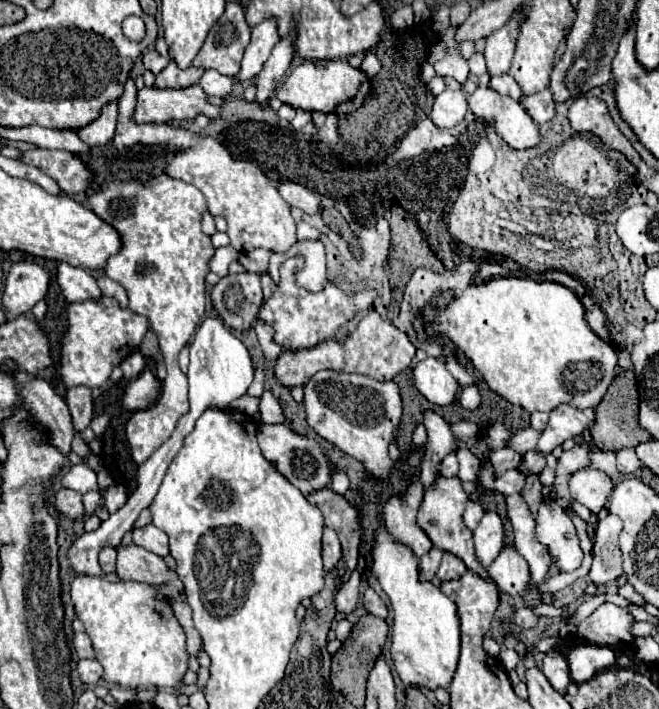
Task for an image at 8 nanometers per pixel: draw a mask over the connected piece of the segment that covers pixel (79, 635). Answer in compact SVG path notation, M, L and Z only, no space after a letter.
M75 632L75 636L73 636L73 648L75 648L79 658L93 658L95 656L91 640L89 640L89 636L85 632Z

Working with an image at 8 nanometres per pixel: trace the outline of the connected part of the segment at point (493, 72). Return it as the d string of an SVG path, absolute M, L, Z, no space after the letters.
M509 20L503 28L499 28L487 38L485 62L489 76L501 76L509 72L511 58L515 52L515 42L519 36L519 24L521 24L519 20Z

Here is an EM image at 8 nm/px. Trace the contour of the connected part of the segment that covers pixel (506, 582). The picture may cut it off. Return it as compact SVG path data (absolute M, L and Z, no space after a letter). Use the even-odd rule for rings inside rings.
M515 546L501 550L501 554L489 566L489 574L497 586L511 596L525 594L529 586L529 566L525 558L521 558L521 554L515 550Z

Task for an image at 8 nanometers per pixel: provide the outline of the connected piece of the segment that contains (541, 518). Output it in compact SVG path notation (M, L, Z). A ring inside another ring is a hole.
M543 500L535 514L537 540L549 550L551 568L557 572L573 572L581 566L581 542L573 526L571 516L555 504L555 500Z

